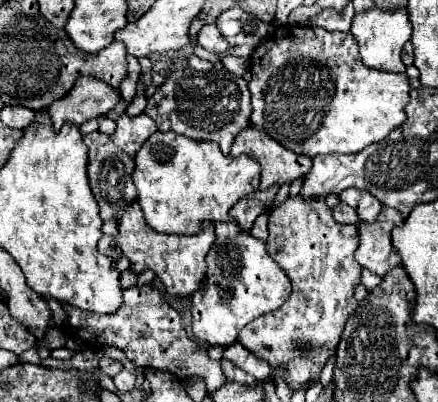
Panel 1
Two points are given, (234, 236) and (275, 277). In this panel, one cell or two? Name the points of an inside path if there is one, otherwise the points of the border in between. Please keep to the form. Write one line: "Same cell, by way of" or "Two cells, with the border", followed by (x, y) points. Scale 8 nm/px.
Same cell, by way of (248, 242), (253, 254)

